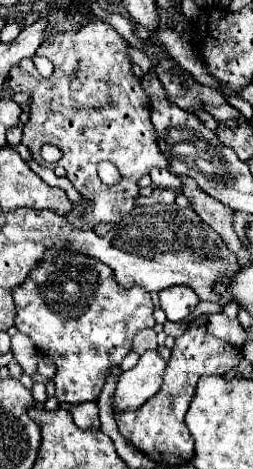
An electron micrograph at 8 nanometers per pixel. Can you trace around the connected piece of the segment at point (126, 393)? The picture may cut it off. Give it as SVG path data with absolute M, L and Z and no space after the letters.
M146 351L140 355L138 363L120 375L112 393L112 411L136 411L142 403L154 397L162 385L164 367L166 361L158 351Z

